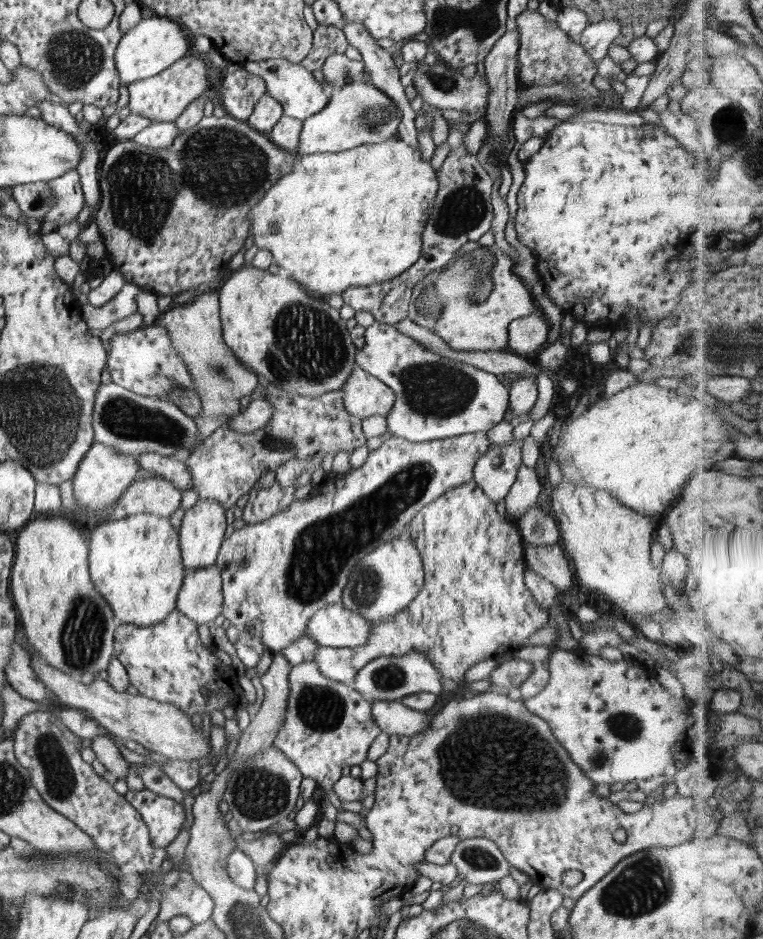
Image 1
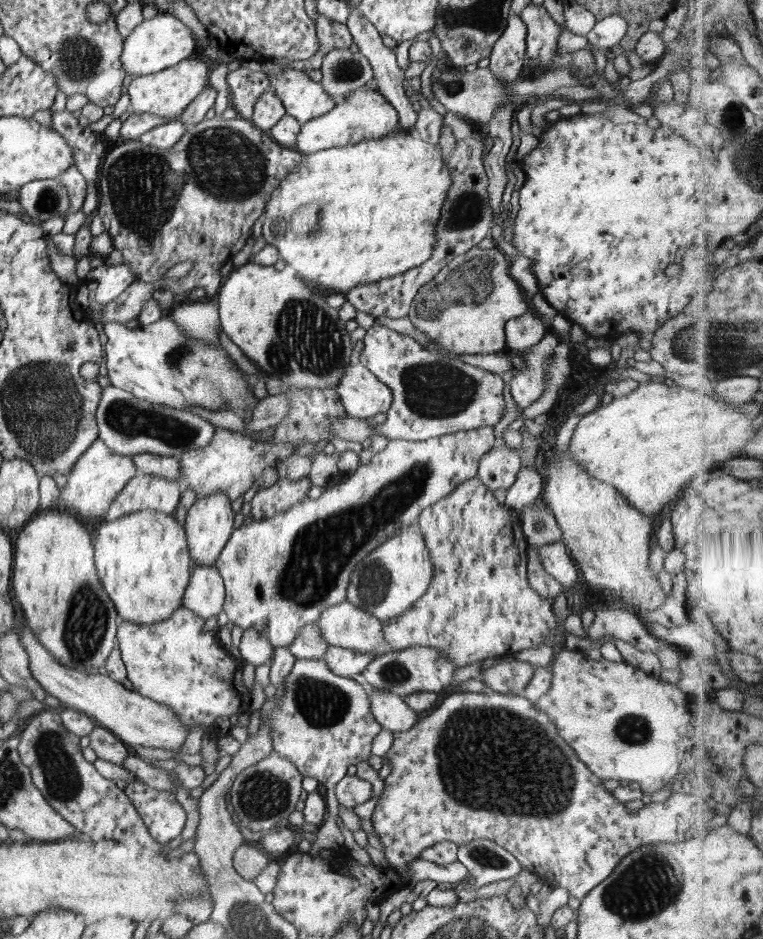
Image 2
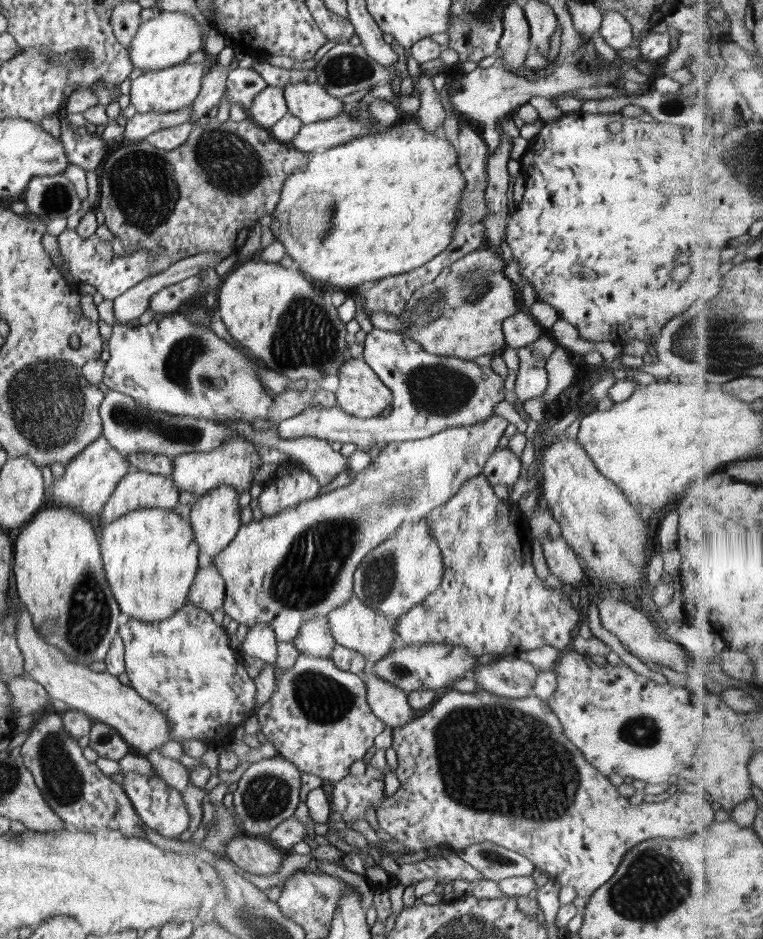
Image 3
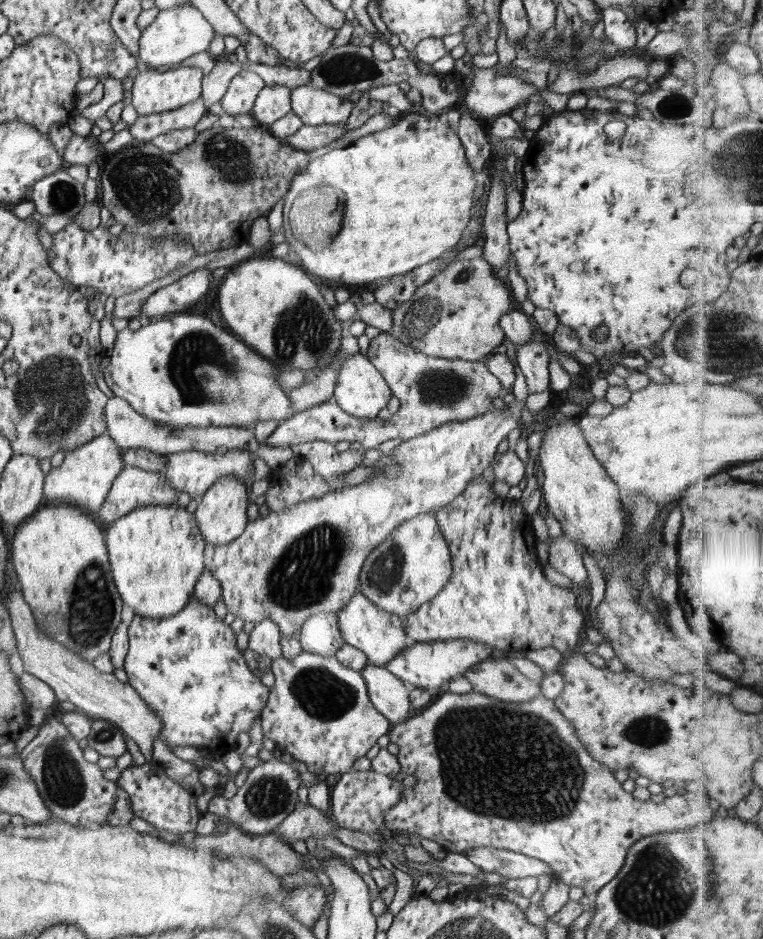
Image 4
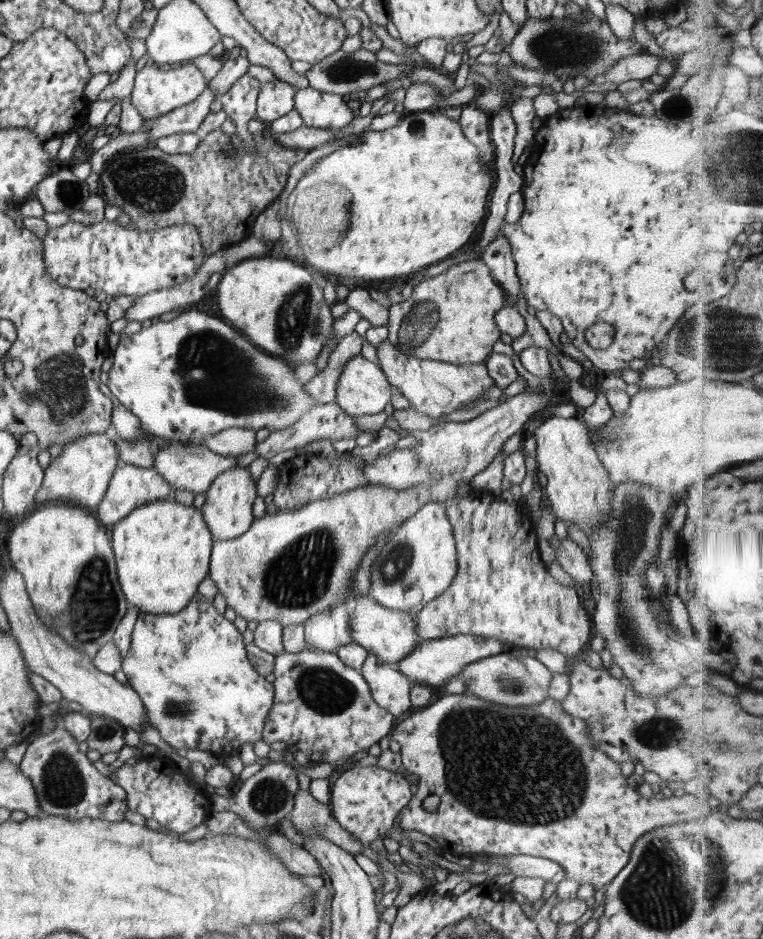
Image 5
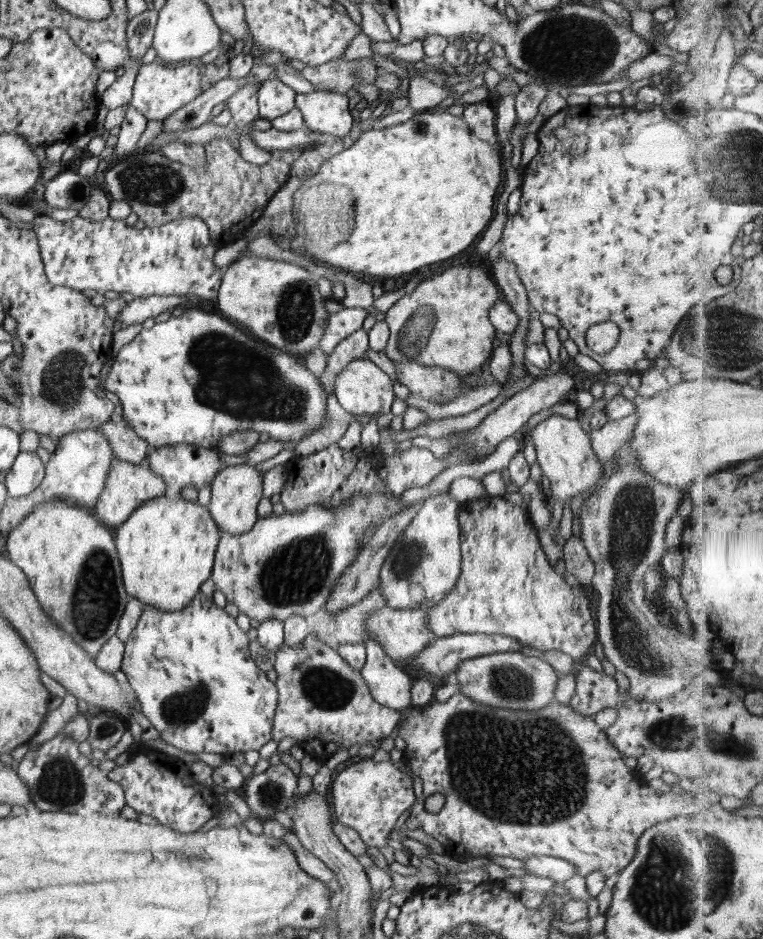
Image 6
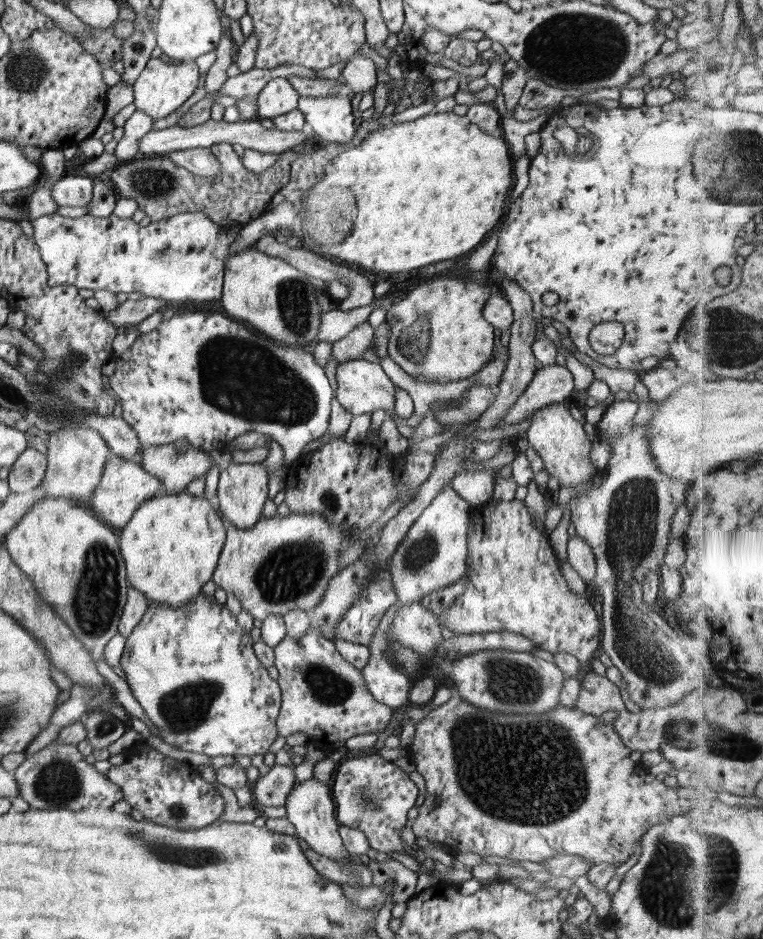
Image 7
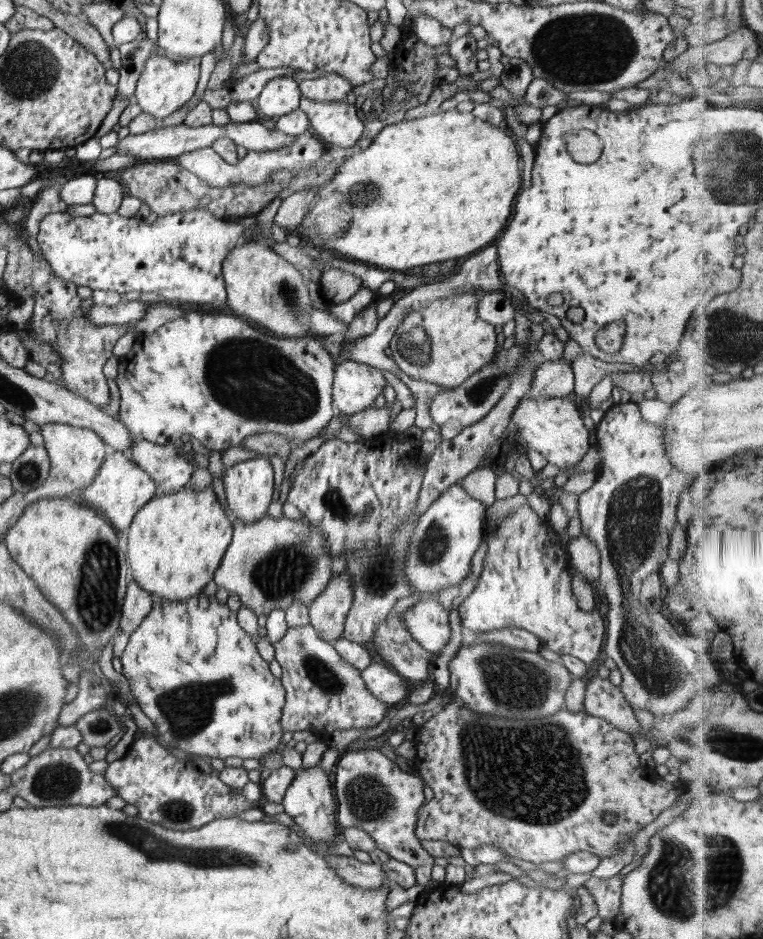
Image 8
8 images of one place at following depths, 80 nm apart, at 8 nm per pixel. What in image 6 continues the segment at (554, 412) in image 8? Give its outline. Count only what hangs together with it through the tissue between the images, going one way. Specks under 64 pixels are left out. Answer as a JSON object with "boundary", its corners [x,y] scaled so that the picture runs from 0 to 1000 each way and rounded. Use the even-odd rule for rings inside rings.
{"boundary":[[[731,441],[720,443],[716,447],[691,458],[691,465],[699,472],[704,481],[704,493],[722,513],[722,527],[727,532],[739,532],[742,546],[746,546],[751,528],[760,524],[782,522],[781,515],[792,509],[790,495],[785,493],[781,482],[775,476],[772,458],[758,446],[744,446]]]}

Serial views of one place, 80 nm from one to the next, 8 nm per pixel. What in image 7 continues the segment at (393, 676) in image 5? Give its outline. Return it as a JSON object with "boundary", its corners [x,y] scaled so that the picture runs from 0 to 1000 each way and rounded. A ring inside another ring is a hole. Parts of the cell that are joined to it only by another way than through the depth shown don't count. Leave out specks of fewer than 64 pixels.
{"boundary":[[[526,642],[511,645],[482,686],[482,707],[473,714],[485,739],[501,750],[520,755],[536,747],[541,724],[516,707],[509,696],[507,673]]]}

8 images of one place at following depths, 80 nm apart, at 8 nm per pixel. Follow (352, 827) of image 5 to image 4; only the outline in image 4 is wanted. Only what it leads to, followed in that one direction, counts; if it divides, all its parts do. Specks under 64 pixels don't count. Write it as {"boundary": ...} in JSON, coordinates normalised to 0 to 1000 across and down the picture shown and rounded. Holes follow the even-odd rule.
{"boundary":[[[459,818],[457,822],[446,826],[435,841],[433,870],[443,882],[489,890],[495,883],[503,881],[503,866],[524,853],[527,839],[527,833],[519,833],[506,824],[498,824],[488,819],[468,822],[467,819]]]}

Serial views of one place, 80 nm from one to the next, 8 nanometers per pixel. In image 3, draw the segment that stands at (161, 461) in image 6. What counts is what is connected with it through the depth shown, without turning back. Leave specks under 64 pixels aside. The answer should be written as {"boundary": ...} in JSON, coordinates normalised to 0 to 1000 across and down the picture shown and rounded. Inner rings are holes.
{"boundary":[[[303,464],[291,475],[275,481],[246,481],[225,488],[224,508],[235,524],[250,524],[257,530],[288,517],[301,517],[316,526],[329,520],[333,505],[343,495],[338,485],[339,474],[332,473],[317,464]]]}

